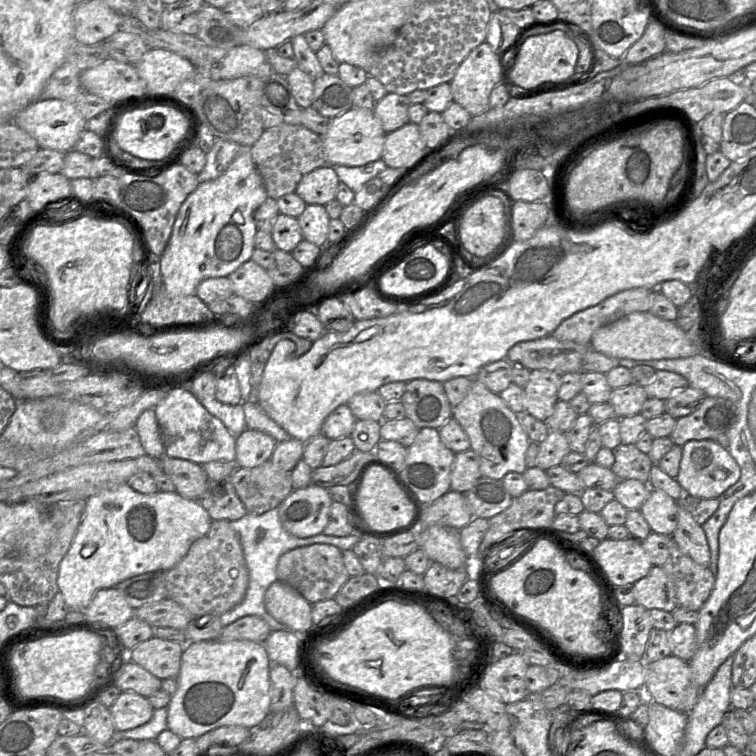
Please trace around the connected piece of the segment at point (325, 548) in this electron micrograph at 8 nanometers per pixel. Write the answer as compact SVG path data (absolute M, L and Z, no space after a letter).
M330 544L298 547L278 559L277 578L297 590L309 603L333 599L350 578L343 563L342 550Z

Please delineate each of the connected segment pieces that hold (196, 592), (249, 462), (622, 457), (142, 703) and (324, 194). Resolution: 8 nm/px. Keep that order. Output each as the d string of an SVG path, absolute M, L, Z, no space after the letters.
M223 519L212 521L208 533L196 540L187 554L173 568L163 572L165 572L168 598L185 607L195 618L209 614L221 616L231 610L242 602L249 583L240 536L230 526L229 520Z
M245 429L235 440L235 465L253 468L269 460L277 441L258 430Z
M620 443L612 449L614 463L610 468L618 480L636 479L649 483L654 462L649 454L641 452L635 444Z
M123 691L110 708L117 731L126 731L147 723L153 716L154 708L148 698L135 692Z
M324 165L306 174L299 182L295 193L307 205L323 205L336 199L339 177L333 166Z

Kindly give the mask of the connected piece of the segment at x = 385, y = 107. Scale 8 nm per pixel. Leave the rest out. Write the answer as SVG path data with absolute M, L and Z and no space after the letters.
M387 93L374 106L374 113L386 133L393 132L409 123L408 110L411 103L408 95Z

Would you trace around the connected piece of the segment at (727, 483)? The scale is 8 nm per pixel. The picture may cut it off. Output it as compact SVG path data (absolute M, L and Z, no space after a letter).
M690 440L682 448L682 456L676 480L683 493L698 498L718 498L740 478L740 467L727 449L716 440Z

